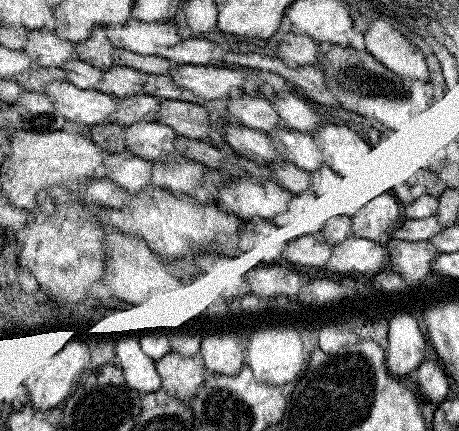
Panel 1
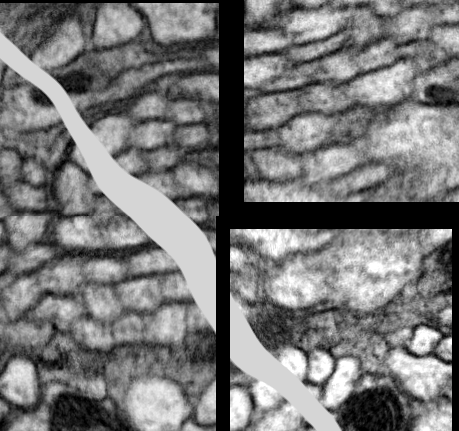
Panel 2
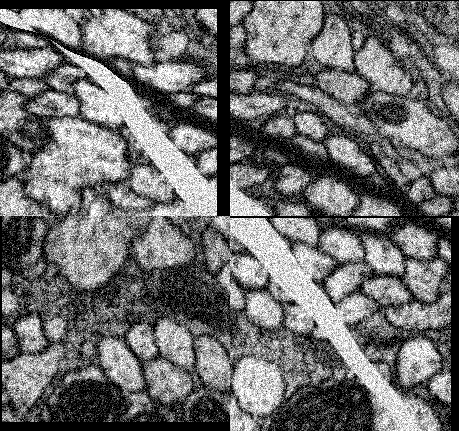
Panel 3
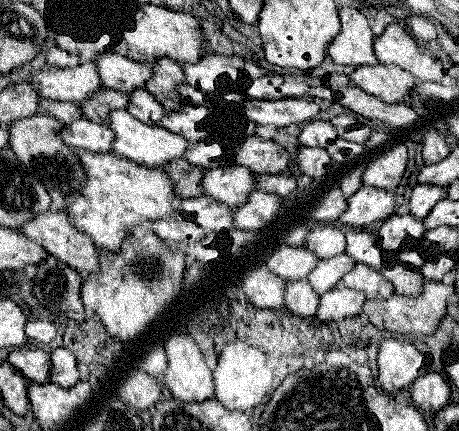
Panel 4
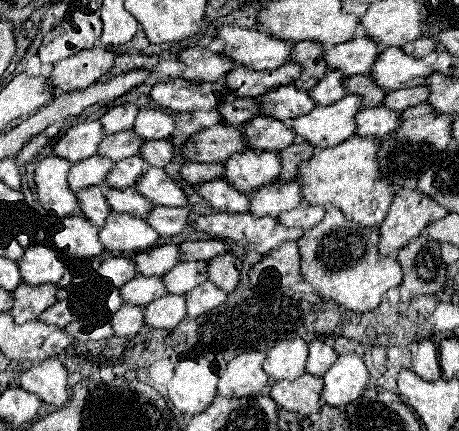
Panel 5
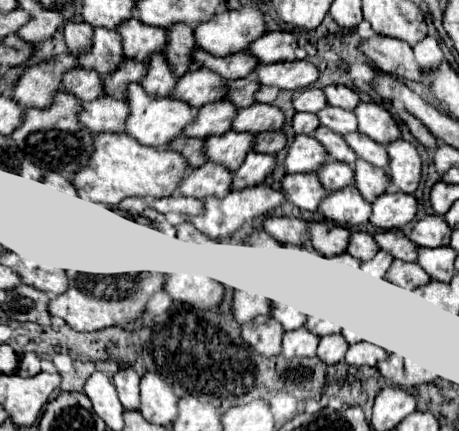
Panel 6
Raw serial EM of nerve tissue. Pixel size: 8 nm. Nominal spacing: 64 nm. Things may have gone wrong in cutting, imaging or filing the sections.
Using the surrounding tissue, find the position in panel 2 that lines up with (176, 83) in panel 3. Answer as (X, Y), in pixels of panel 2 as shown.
(297, 33)

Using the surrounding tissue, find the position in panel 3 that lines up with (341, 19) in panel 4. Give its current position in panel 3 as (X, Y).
(328, 20)

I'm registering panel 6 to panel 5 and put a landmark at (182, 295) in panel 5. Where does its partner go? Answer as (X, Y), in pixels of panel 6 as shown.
(281, 329)

